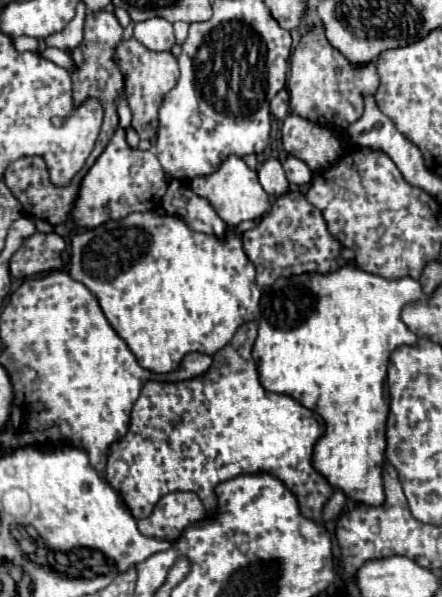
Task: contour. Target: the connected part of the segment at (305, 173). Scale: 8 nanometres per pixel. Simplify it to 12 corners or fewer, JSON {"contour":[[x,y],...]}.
{"contour":[[288,156],[284,172],[288,182],[302,186],[312,180],[306,162]]}

